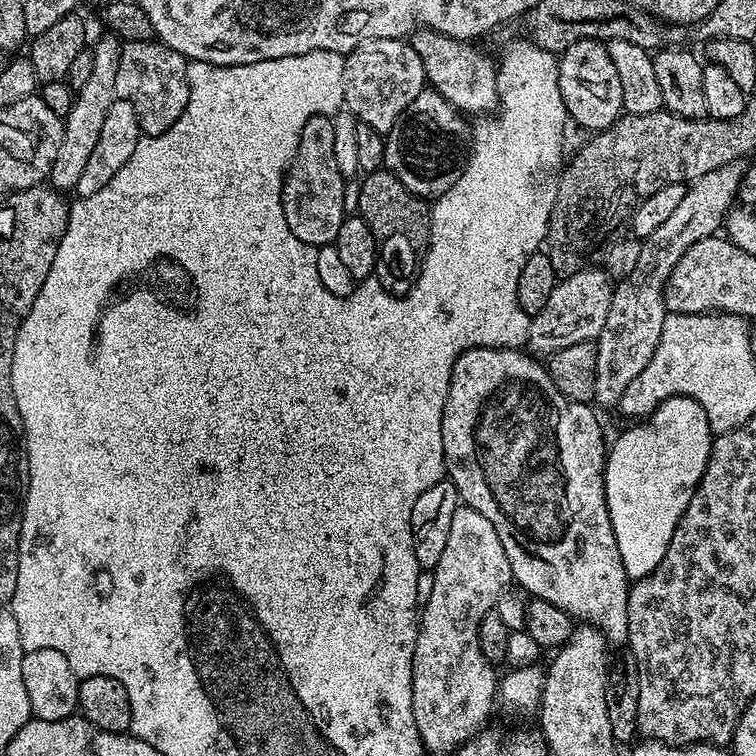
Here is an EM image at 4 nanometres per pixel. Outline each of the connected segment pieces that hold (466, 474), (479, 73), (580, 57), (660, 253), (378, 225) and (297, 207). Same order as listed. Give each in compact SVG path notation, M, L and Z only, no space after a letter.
M471 348L463 352L458 362L454 362L450 390L446 394L446 406L442 414L442 450L446 476L454 482L461 501L467 507L478 510L478 514L483 514L485 518L490 518L494 530L498 530L502 550L506 550L506 558L510 558L513 581L519 584L529 597L554 602L554 606L558 606L577 621L593 624L609 645L623 645L628 639L630 581L622 566L622 558L618 554L618 542L614 542L614 528L610 526L610 512L606 506L604 493L606 440L604 444L604 432L600 429L599 418L596 417L597 409L591 403L572 401L564 393L560 393L558 387L551 381L547 367L535 359L539 360L535 355L519 348Z
M417 30L412 33L410 43L418 50L422 58L425 81L437 92L441 92L451 104L465 114L492 114L497 111L500 95L496 81L497 61L491 60L475 43L456 40L453 36L444 36L441 32Z
M575 40L565 52L559 53L558 59L558 86L571 123L592 128L588 130L609 128L616 123L624 112L622 82L610 59L607 43L602 40Z
M737 162L718 166L718 170L710 170L710 174L702 174L702 178L691 181L685 191L682 202L674 209L674 214L654 230L654 234L643 237L642 254L638 263L626 279L619 281L612 289L610 314L606 314L606 326L602 326L600 335L595 341L597 346L597 372L594 382L595 403L601 409L615 409L619 405L626 386L646 370L646 362L654 354L658 346L658 338L662 338L662 326L666 309L664 306L664 287L678 266L678 258L707 236L715 236L721 231L722 223L730 209L737 203L740 183L744 177L745 165Z
M387 170L369 172L363 179L359 181L358 212L369 224L376 239L379 263L376 265L375 279L387 281L386 263L394 263L395 270L408 275L408 278L419 276L424 256L428 253L428 244L432 241L432 214L429 205L408 190L394 173Z
M314 115L306 122L303 132L300 135L299 149L296 151L296 158L288 173L284 175L282 186L282 210L286 214L286 223L297 238L307 244L335 244L338 238L338 230L341 229L346 213L343 208L344 187L346 177L338 170L335 157L335 133L333 119L326 115Z

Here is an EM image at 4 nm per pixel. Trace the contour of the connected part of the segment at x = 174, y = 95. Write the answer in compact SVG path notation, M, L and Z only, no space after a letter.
M155 38L130 40L121 47L116 94L119 99L134 106L134 114L138 118L143 135L162 134L170 130L170 126L174 126L178 118L182 118L190 98L188 65L189 61L185 60L182 54L170 50Z

